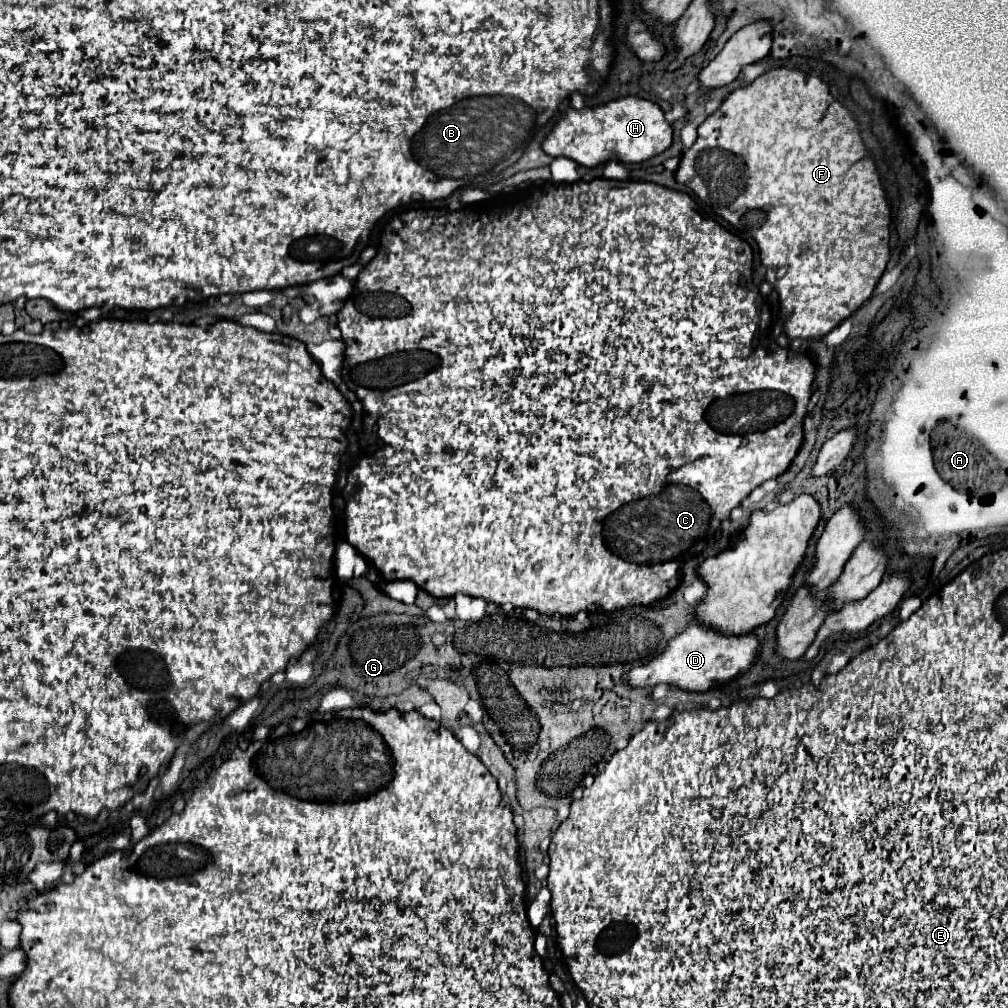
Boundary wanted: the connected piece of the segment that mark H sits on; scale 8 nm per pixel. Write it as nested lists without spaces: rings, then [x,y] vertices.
[[[621,97],[595,109],[575,111],[569,107],[565,119],[559,119],[551,135],[543,141],[545,153],[551,157],[567,157],[585,167],[599,167],[607,161],[643,163],[673,143],[673,127],[665,121],[657,103],[641,97]]]

